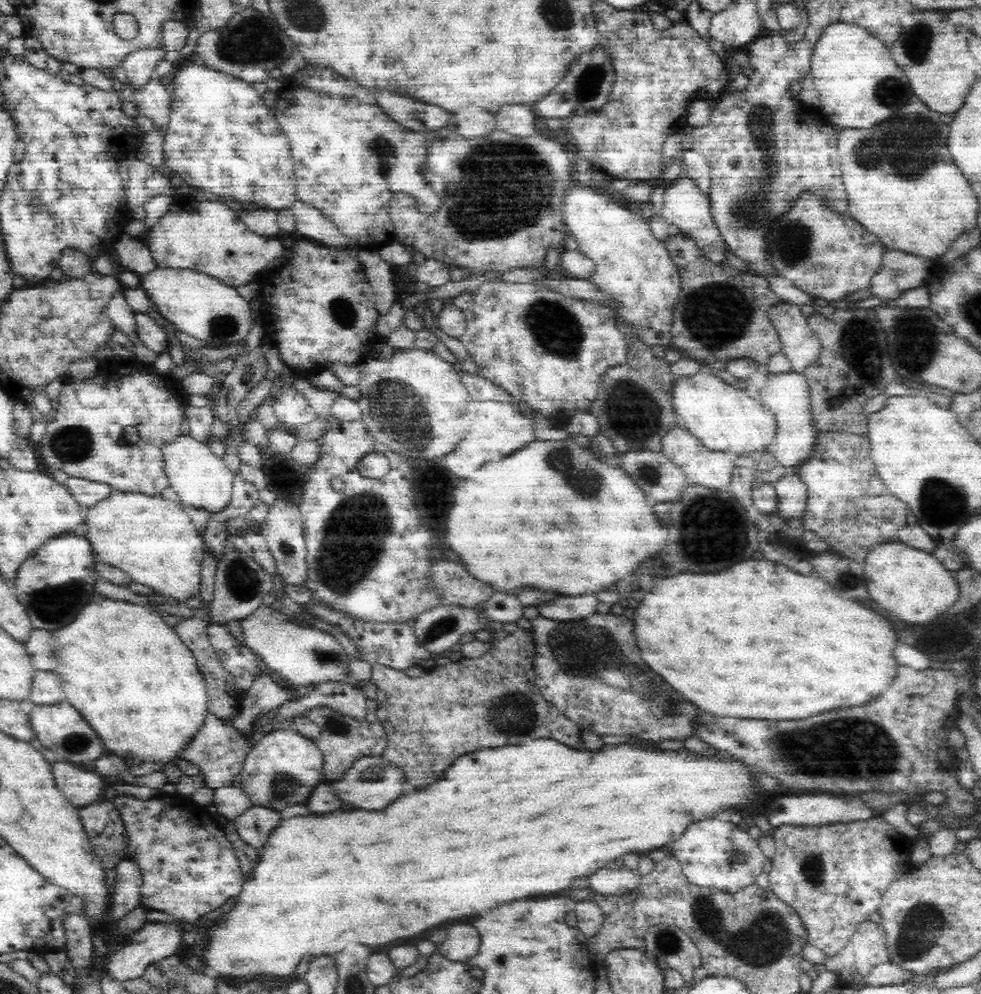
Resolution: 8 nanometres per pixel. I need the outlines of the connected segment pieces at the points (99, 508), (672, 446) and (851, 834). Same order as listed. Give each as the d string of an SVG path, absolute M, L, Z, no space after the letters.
M113 489L102 500L81 508L82 520L86 524L86 533L81 534L90 541L91 552L104 562L129 572L136 583L154 586L160 593L164 593L164 596L184 602L199 592L206 549L200 530L194 526L192 518L182 508L183 504L178 505L170 498L164 498L161 493Z
M686 427L670 428L660 442L658 449L668 461L680 467L689 480L689 484L700 484L708 488L726 489L730 482L734 465L734 456L726 452L712 452L698 440Z
M879 817L804 828L781 826L775 830L775 848L770 857L770 887L797 908L807 928L809 944L832 956L850 940L856 927L868 921L868 916L878 910L880 896L888 884L907 874L911 862L909 853L906 838Z

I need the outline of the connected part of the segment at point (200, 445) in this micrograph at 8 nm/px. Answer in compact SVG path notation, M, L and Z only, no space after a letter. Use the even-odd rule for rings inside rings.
M182 425L178 432L160 444L162 467L168 477L168 484L179 496L183 504L201 507L210 512L217 512L227 506L233 493L233 476L222 457L216 456L202 440L184 432Z

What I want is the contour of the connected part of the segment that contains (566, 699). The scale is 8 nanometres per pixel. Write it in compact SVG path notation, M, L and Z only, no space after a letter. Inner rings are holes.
M594 614L588 619L562 622L541 616L532 623L536 642L536 684L542 696L550 700L556 708L560 708L564 714L568 714L572 721L600 736L632 736L654 744L686 744L688 738L702 740L698 734L698 720L702 718L702 710L692 704L692 700L680 696L680 692L676 692L676 688L672 688L664 678L660 678L652 670L652 666L640 656L636 628L628 618ZM606 676L616 676L618 680L606 682Z

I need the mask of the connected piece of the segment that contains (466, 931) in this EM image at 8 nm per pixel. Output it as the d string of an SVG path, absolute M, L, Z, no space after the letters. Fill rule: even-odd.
M473 924L448 926L447 937L437 948L448 958L466 960L478 952L481 945L480 931Z

